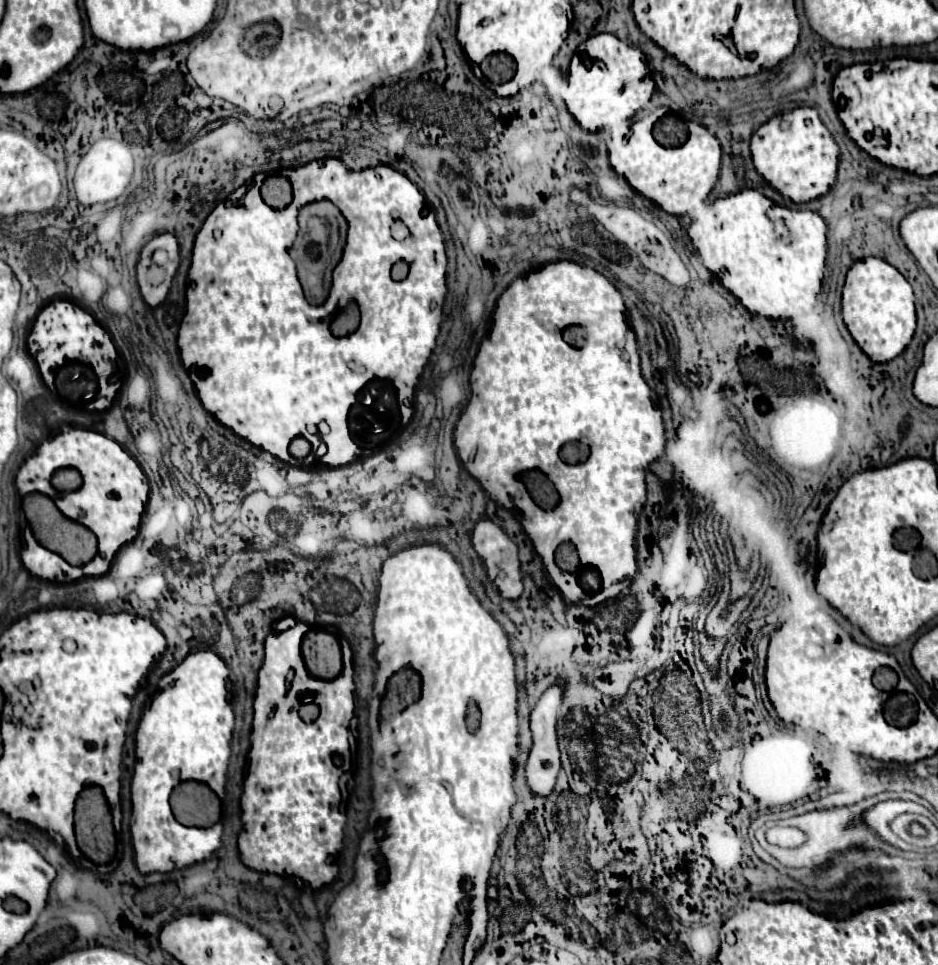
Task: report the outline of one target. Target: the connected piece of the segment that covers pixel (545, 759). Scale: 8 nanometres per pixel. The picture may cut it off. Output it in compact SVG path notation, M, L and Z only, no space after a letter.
M557 678L539 698L539 702L535 704L533 712L531 712L531 732L533 732L533 748L527 760L527 786L539 794L539 796L547 796L551 794L555 780L557 780L557 772L561 768L559 762L559 748L557 748L557 734L555 734L555 726L557 726L557 712L561 706L561 698L563 698L563 688L565 688L565 680Z

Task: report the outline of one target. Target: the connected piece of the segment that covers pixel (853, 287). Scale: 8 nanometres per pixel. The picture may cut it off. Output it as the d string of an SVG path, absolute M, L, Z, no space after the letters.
M881 258L857 260L843 286L843 318L845 324L859 344L859 348L873 362L889 362L899 356L913 338L916 330L916 310L913 302L913 288L899 270Z

